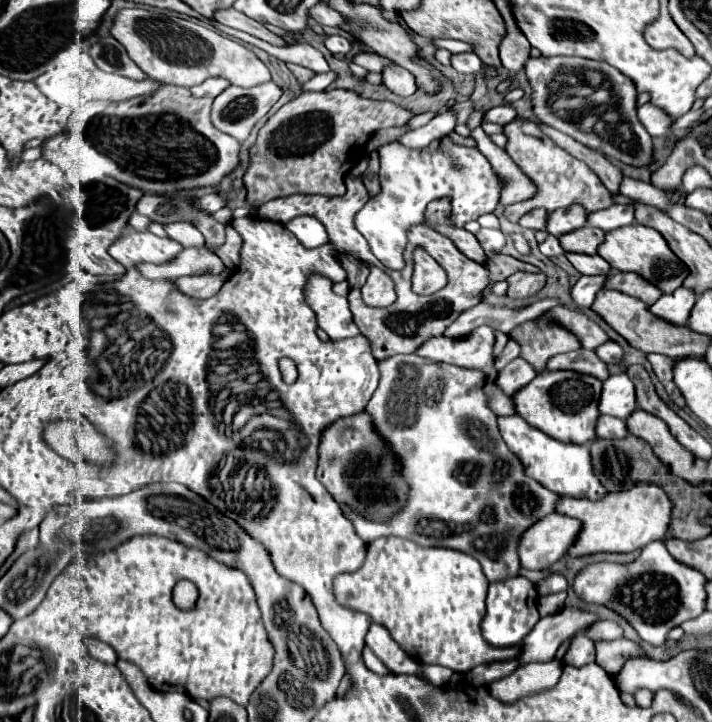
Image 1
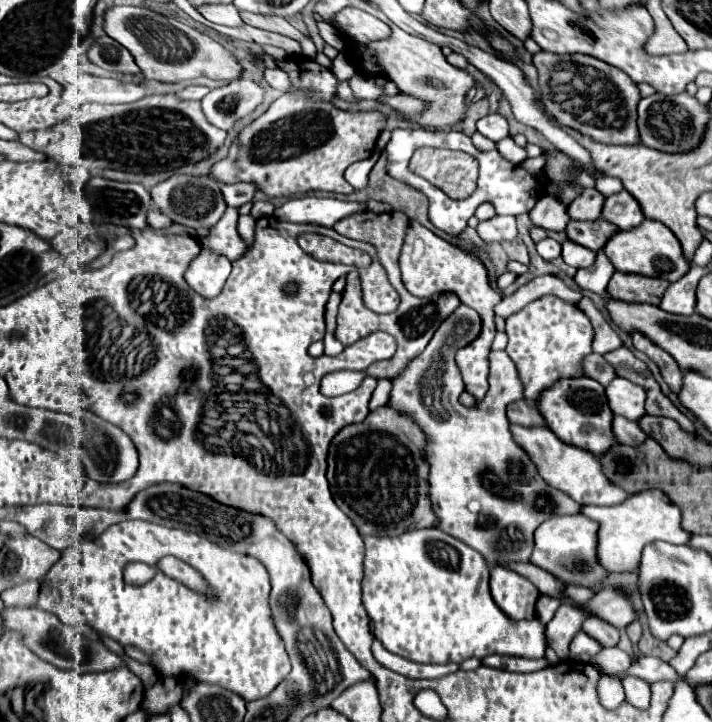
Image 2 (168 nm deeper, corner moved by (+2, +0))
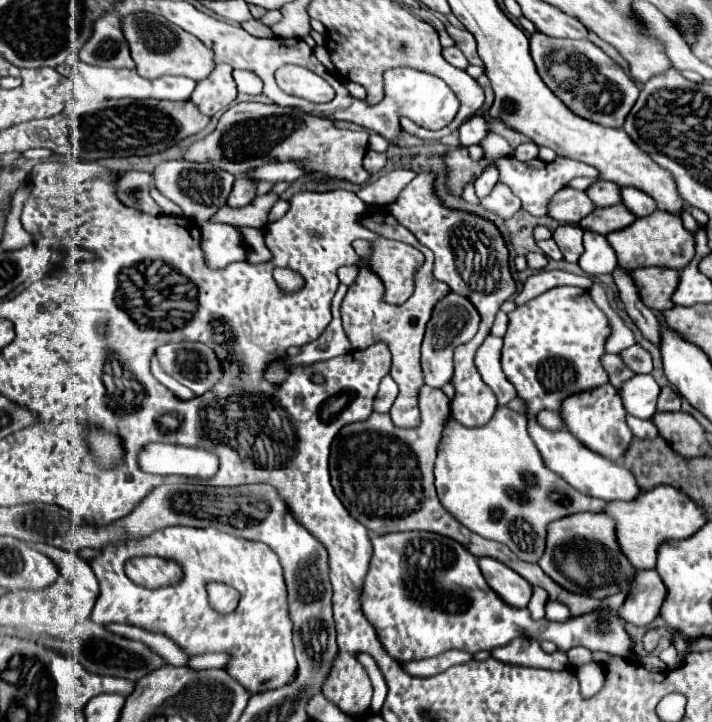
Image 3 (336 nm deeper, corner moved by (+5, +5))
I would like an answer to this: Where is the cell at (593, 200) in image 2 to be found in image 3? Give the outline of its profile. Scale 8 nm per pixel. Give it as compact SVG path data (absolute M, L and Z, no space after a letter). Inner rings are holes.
M599 179L595 185L591 185L587 193L597 207L609 207L609 205L621 203L621 187L605 179Z

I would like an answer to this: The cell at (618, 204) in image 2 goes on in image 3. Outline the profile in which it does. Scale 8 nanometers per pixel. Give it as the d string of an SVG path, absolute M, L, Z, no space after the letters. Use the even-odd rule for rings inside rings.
M623 187L621 197L623 197L623 203L627 205L627 209L637 217L647 217L657 209L655 199L651 199L647 193L643 193L635 187Z

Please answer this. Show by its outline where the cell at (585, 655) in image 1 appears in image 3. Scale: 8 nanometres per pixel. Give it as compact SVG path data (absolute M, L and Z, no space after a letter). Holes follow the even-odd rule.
M407 531L407 533L373 535L371 543L373 543L373 559L361 589L361 611L369 619L369 623L377 629L383 647L391 653L391 657L401 661L401 666L410 675L425 677L429 673L427 659L431 658L428 657L435 657L447 649L461 649L469 653L477 653L483 649L491 651L495 647L507 645L513 637L521 635L539 641L549 640L557 645L559 651L569 651L571 647L581 645L591 651L605 651L619 657L639 659L639 655L635 653L635 641L627 633L625 621L615 611L609 609L591 611L579 617L569 617L563 623L534 621L527 609L513 609L511 605L505 605L505 601L501 601L497 593L493 593L493 589L489 589L489 585L485 583L477 565L477 557L469 555L469 551L463 545L459 545L449 537L427 531Z

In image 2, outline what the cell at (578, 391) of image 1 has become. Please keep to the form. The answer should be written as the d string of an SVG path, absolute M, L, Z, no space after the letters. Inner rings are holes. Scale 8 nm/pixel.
M588 376L580 378L562 378L554 386L540 392L540 398L536 400L536 408L540 410L546 426L562 438L562 442L568 442L572 446L580 446L596 456L604 454L608 446L614 444L612 436L612 412L608 408L608 402L604 398L604 386Z

